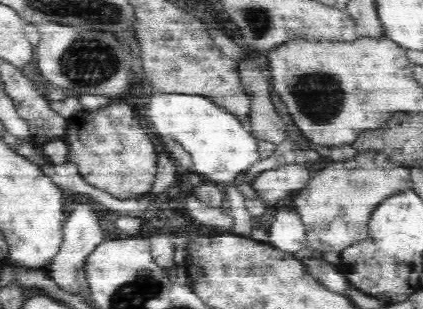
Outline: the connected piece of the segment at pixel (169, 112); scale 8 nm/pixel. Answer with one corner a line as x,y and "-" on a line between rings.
172,93
147,95
147,97
148,102
146,100
143,106
140,106
140,111
149,116
149,122
155,127
155,133
162,138
175,138
190,152
191,170
223,187
229,203
228,208
235,217
230,231
249,237
252,230
249,227
250,214
245,209
242,193
234,188
240,180
238,174
261,158
257,147
259,138
251,129
249,114
245,116
233,114
204,95

